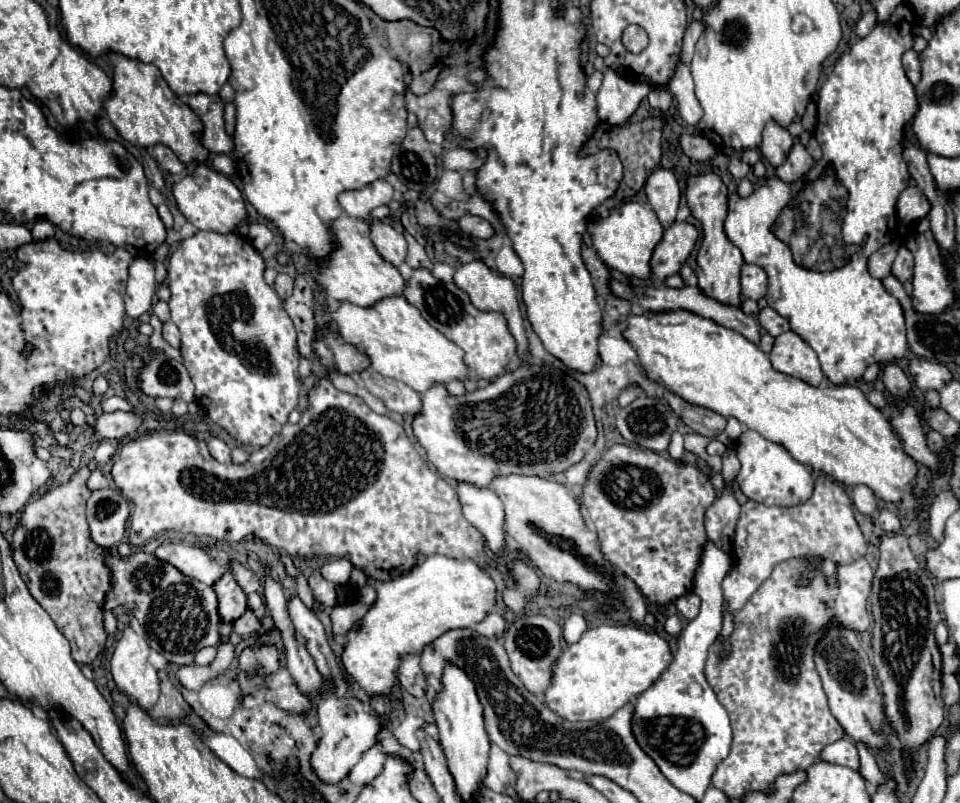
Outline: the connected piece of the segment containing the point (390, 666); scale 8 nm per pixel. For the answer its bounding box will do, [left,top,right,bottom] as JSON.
[342,554,498,696]

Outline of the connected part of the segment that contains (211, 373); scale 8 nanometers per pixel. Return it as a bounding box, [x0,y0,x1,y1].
[168,232,300,448]

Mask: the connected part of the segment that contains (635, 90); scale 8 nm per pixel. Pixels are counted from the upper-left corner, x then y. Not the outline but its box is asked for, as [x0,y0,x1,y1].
[596,70,648,124]

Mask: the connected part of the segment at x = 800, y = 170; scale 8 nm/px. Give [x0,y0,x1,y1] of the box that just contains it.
[776,142,814,182]

